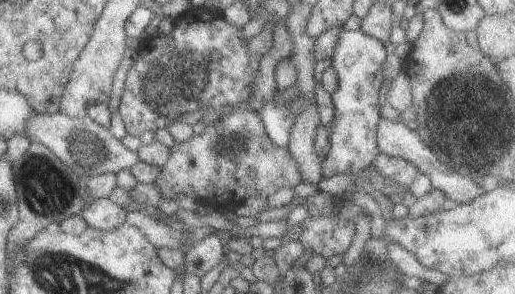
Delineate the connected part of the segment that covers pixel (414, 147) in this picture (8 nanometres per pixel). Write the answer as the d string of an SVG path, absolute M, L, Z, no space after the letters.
M379 118L375 128L375 140L378 152L404 159L413 164L419 173L428 177L431 188L439 190L446 199L454 200L456 204L462 204L462 202L470 202L474 196L482 194L482 190L476 182L460 176L458 172L454 172L454 170L450 170L448 166L442 164L435 152L420 140L418 133L415 130L408 129L404 123L397 120L390 122Z

